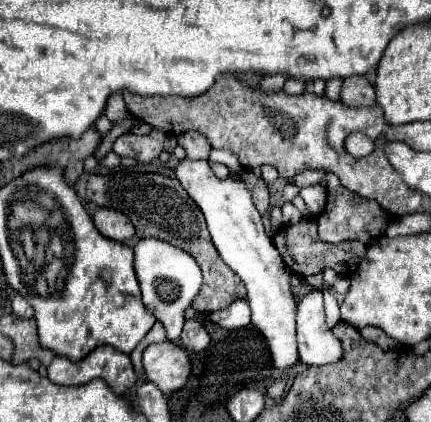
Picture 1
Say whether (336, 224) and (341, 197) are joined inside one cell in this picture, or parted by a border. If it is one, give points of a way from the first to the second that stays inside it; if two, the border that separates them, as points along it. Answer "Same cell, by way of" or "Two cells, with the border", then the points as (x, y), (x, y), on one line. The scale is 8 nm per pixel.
Same cell, by way of (343, 211)

